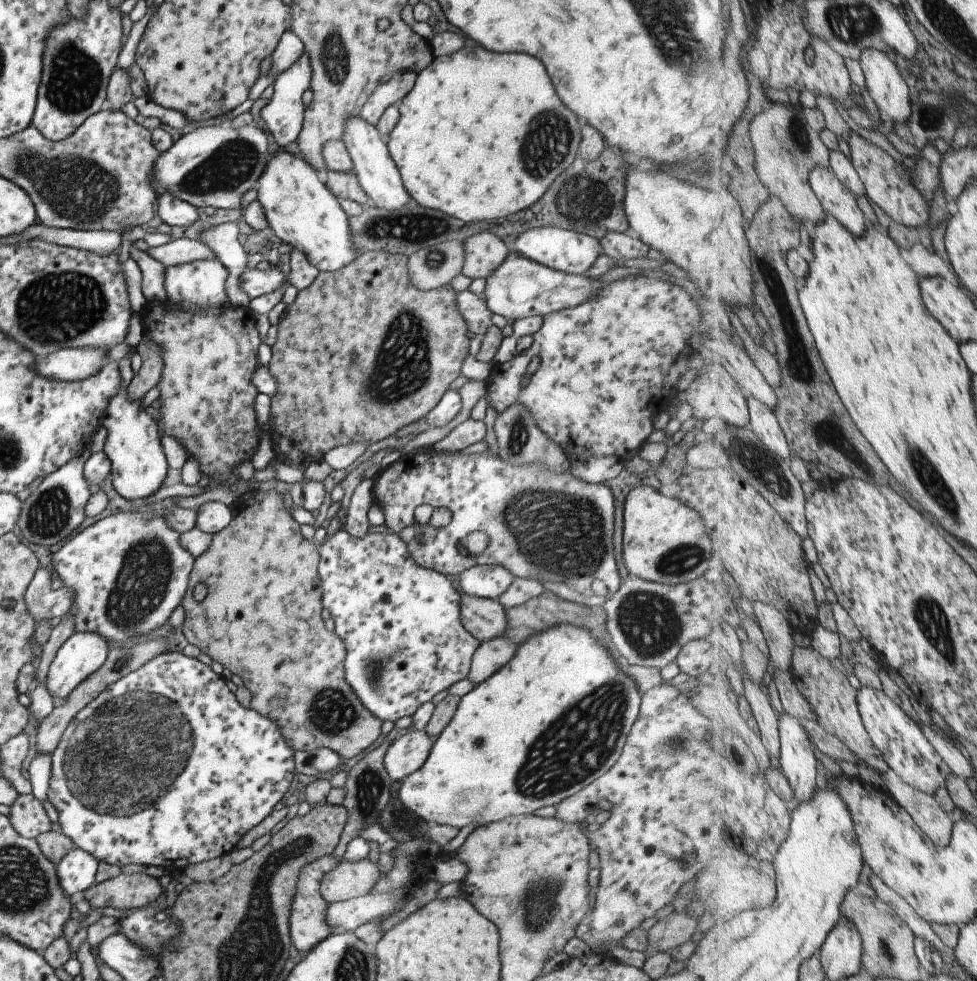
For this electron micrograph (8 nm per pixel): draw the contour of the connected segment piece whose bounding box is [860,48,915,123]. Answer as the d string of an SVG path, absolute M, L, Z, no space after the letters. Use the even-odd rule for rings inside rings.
M869 48L862 52L860 62L865 72L867 88L879 112L894 123L907 122L911 118L915 100L891 55L877 48Z

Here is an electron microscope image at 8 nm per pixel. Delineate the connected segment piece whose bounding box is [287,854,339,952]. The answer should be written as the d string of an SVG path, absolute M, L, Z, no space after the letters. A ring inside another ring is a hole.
M325 854L309 864L305 864L299 874L297 874L297 884L295 884L295 894L293 894L293 900L291 900L291 906L289 906L289 918L287 918L287 926L289 926L289 938L293 946L297 950L307 950L313 948L317 942L321 942L326 936L329 936L331 928L327 926L325 922L325 910L327 910L328 904L325 904L321 900L321 895L317 892L319 882L325 872L333 870L337 866L339 860L332 854Z

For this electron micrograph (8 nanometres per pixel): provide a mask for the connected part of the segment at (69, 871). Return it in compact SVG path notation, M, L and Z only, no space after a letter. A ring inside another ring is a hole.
M73 847L54 867L63 894L79 898L94 883L99 862L84 850Z

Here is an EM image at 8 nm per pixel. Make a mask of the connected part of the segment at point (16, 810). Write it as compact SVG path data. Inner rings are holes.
M32 793L17 794L15 801L7 807L10 825L23 838L34 839L40 834L49 832L51 822L45 815L43 806Z

